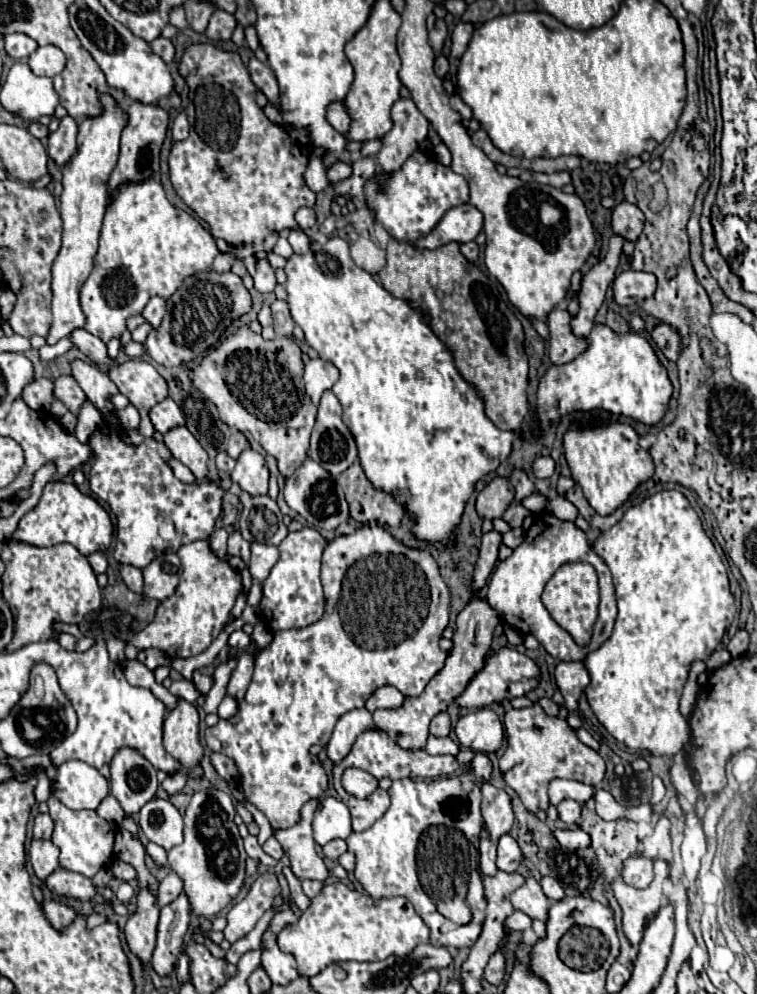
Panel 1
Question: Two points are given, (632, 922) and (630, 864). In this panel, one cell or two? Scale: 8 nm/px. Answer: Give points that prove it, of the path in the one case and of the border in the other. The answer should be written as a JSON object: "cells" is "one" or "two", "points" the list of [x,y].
{"cells":"two","points":[[621,880],[624,880],[624,883],[627,883],[630,887],[635,887],[636,889],[647,889],[655,877],[653,860]]}

